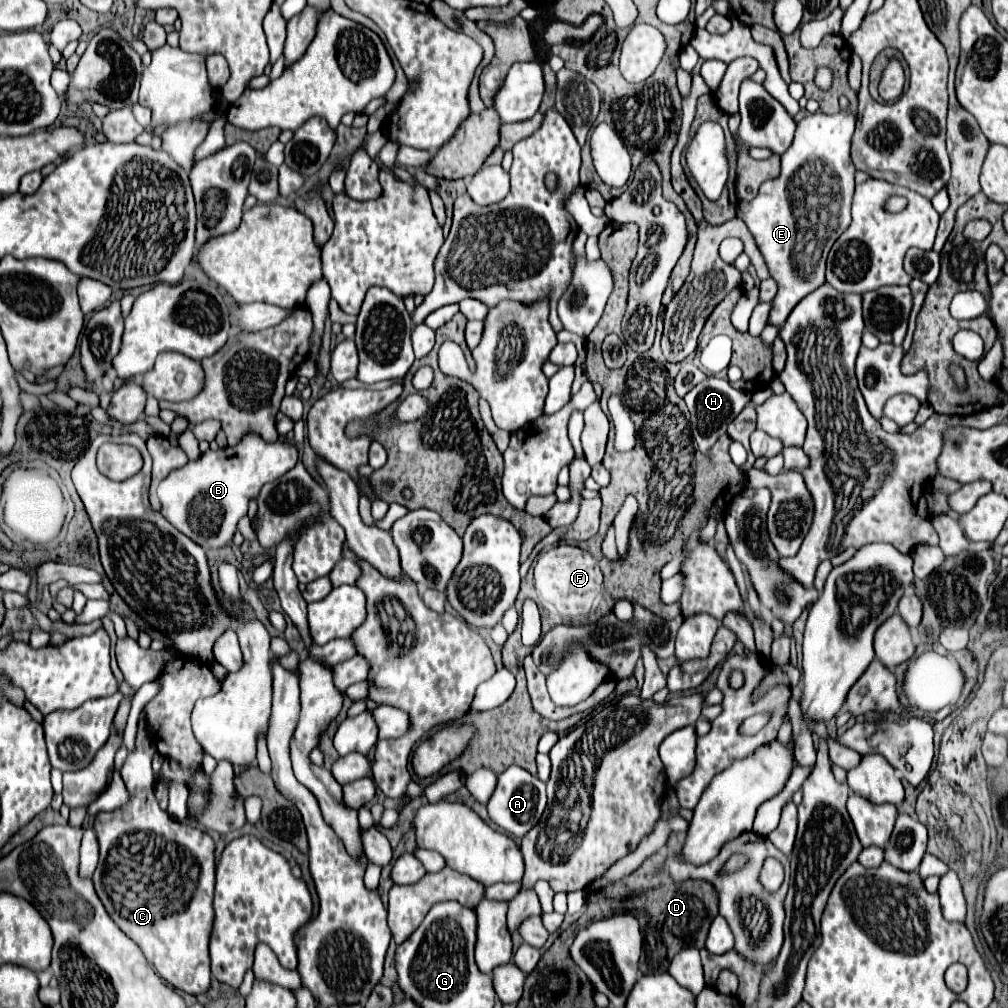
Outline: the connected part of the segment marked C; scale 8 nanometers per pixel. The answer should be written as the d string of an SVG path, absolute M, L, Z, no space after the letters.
M146 720L138 722L136 748L128 754L122 766L122 780L132 796L130 804L112 812L98 812L94 830L100 842L100 862L92 876L96 890L106 890L106 910L118 928L132 938L144 952L146 960L154 966L170 986L188 994L206 994L210 988L210 956L208 944L214 926L214 840L200 828L174 822L168 812L160 810L154 798L154 772L152 756L156 746L148 734Z

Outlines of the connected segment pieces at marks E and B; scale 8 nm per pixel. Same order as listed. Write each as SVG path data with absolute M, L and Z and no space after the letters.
M846 110L838 114L816 112L800 120L792 146L782 154L780 176L764 182L754 200L740 202L738 206L738 216L750 228L772 272L772 278L778 282L778 294L772 300L768 324L782 326L790 316L790 312L794 310L794 306L812 290L816 290L820 284L824 284L824 266L828 252L832 244L838 240L838 236L850 226L850 202L854 194L854 174L856 174L856 168L850 158L854 122L856 118Z
M246 432L236 446L208 450L198 460L192 460L182 468L172 470L158 486L158 498L162 502L160 512L174 528L178 528L182 534L186 534L190 540L194 540L202 548L212 548L212 550L224 548L226 544L230 544L230 540L236 532L238 520L248 514L250 500L258 498L260 488L266 482L274 482L280 476L284 476L284 472L294 468L296 462L298 462L298 450L292 442L286 442L286 440L266 442L266 440L262 440L260 434Z

